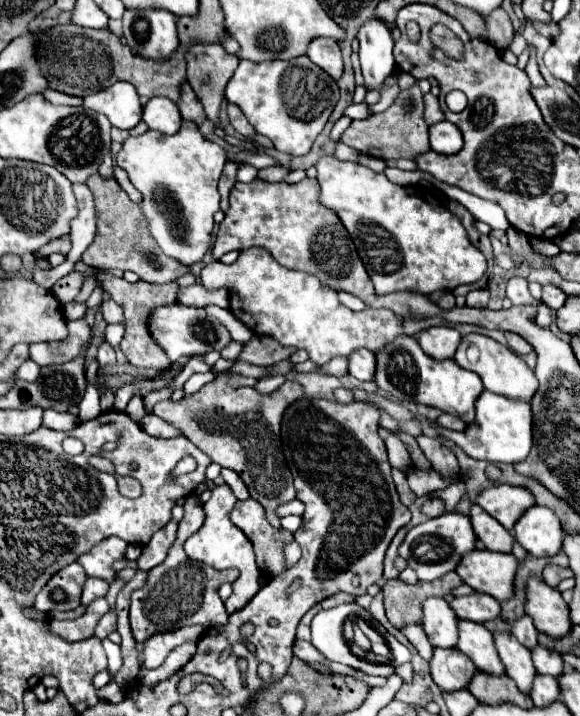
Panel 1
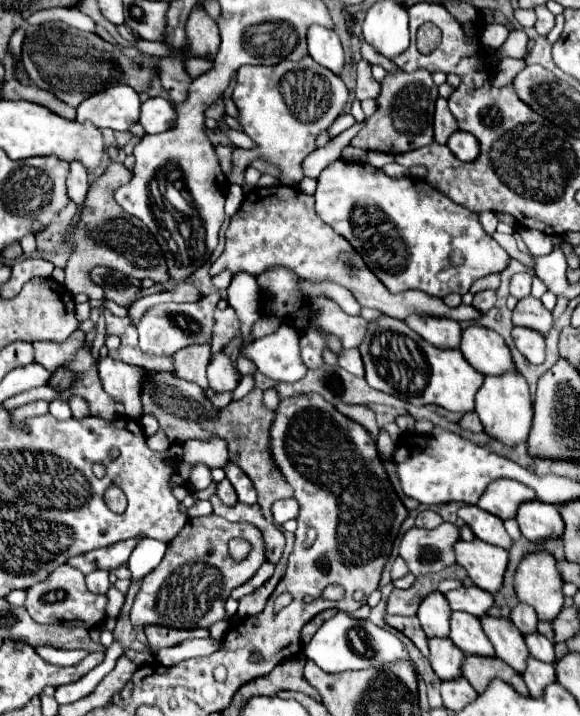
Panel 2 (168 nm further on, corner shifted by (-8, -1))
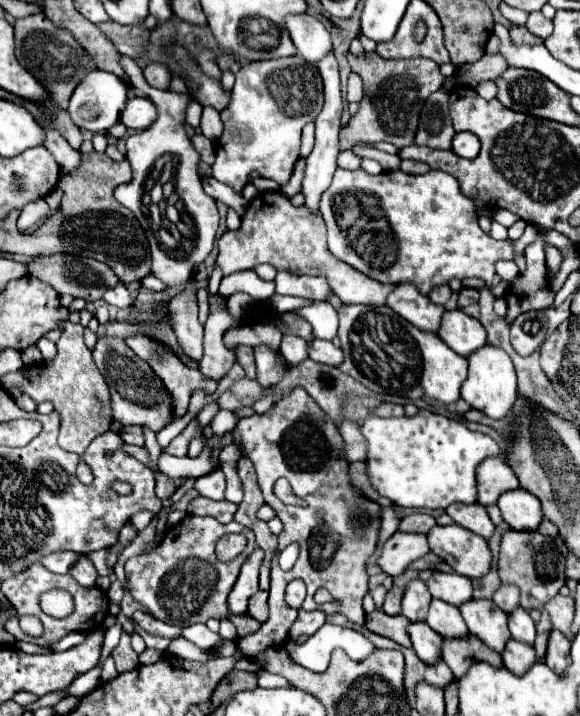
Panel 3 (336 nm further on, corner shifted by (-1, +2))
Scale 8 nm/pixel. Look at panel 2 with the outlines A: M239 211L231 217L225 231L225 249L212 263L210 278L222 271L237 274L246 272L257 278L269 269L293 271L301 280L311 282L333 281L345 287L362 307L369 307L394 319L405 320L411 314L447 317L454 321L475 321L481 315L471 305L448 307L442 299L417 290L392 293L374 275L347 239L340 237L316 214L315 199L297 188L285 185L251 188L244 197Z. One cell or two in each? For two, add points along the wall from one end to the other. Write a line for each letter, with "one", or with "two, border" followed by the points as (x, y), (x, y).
A: one

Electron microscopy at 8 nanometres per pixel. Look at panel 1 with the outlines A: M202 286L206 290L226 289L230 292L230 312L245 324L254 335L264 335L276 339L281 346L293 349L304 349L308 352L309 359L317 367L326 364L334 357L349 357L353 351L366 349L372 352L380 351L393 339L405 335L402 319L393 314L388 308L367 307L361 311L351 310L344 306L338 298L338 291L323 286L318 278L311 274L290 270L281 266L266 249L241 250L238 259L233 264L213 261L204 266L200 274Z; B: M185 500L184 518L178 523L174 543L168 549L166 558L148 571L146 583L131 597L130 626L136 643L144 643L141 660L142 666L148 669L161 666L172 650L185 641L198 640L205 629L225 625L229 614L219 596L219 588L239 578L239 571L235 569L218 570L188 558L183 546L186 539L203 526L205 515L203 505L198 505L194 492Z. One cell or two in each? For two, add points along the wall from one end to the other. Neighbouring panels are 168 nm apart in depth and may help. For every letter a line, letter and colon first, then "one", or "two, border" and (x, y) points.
A: one
B: two, border (204, 629), (198, 624), (186, 625), (178, 629), (154, 633), (144, 642)

